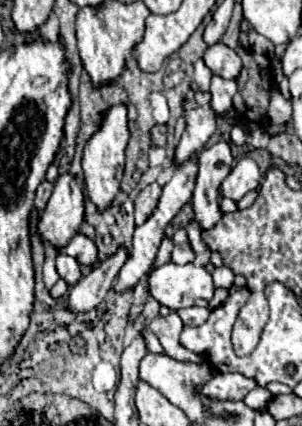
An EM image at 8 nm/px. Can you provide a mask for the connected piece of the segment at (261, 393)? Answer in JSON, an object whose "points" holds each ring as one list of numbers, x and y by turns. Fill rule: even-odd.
{"points":[[256,386,254,390,250,390,250,394,246,394,244,402,246,402,246,406,250,406,250,408,258,410,258,408,264,408,264,406,266,406,266,402,268,402,270,398,272,398,272,394,270,394,266,388]]}

